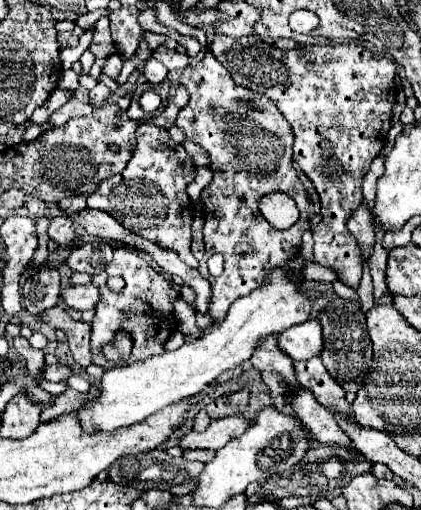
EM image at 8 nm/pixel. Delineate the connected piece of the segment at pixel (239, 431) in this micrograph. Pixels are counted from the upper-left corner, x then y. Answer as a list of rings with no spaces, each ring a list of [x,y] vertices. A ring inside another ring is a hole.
[[[231,415],[231,417],[223,417],[217,421],[211,421],[211,425],[207,427],[207,431],[203,433],[187,433],[181,439],[181,447],[183,449],[213,449],[217,451],[219,447],[227,445],[229,439],[241,437],[247,427],[251,427],[253,421],[245,419],[243,415]]]

